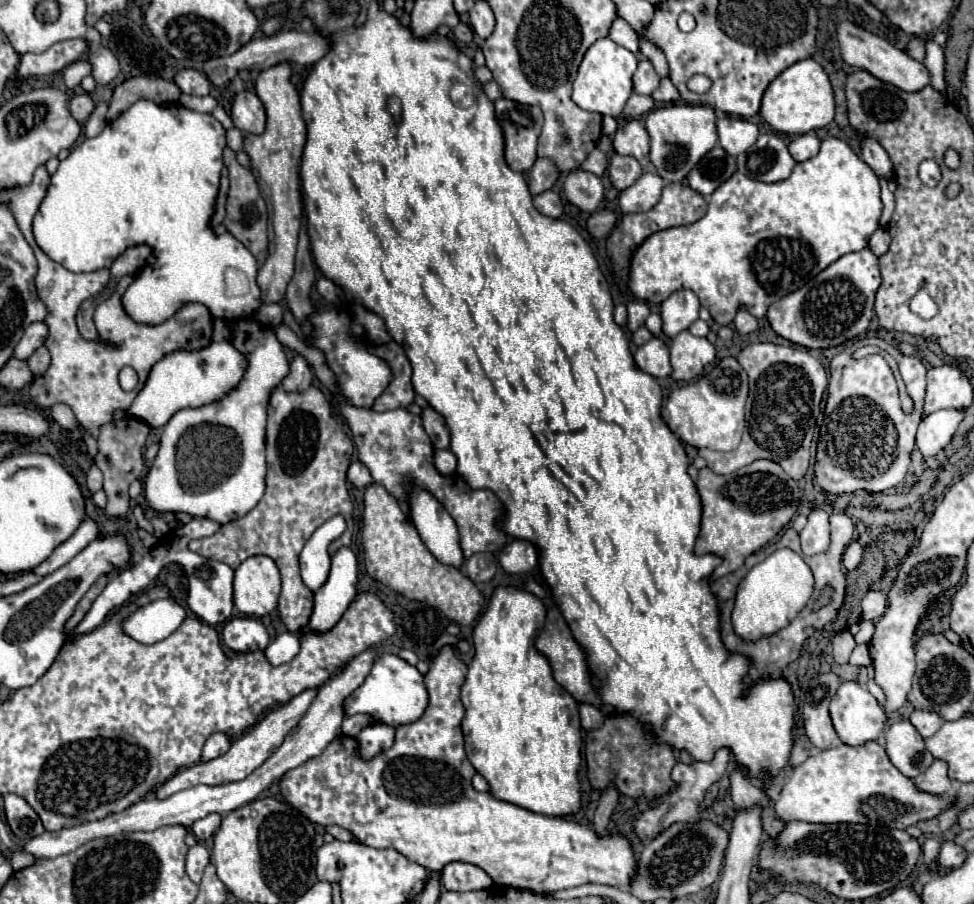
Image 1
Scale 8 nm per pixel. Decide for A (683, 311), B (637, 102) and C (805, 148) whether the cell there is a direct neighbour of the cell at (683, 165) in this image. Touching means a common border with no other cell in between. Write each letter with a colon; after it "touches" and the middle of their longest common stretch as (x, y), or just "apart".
A: apart
B: touches (648, 111)
C: apart

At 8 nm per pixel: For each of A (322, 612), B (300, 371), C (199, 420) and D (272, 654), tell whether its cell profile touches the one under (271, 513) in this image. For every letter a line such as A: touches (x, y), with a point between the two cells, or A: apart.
A: touches (311, 610)
B: touches (295, 391)
C: touches (265, 460)
D: touches (295, 630)

